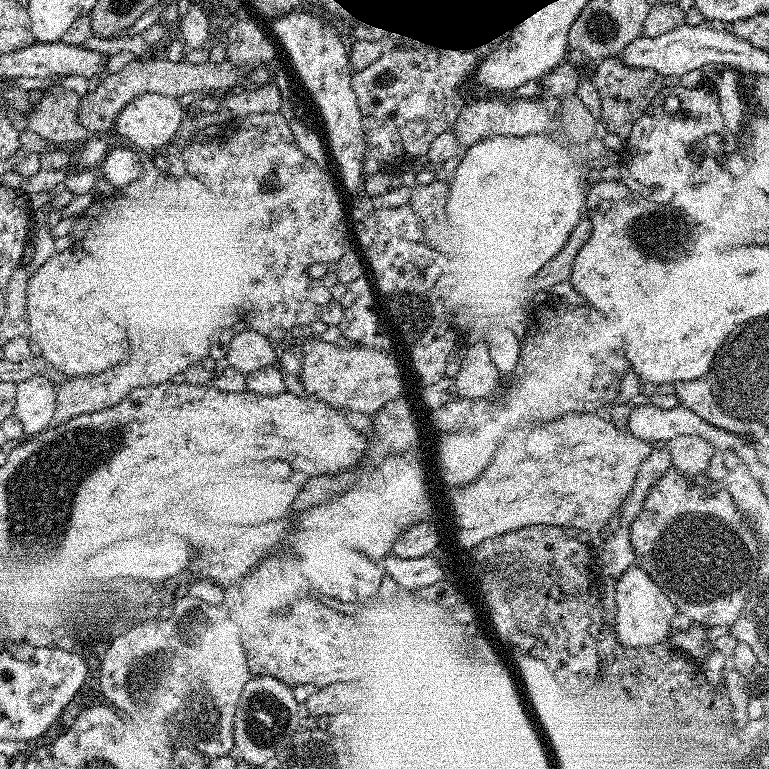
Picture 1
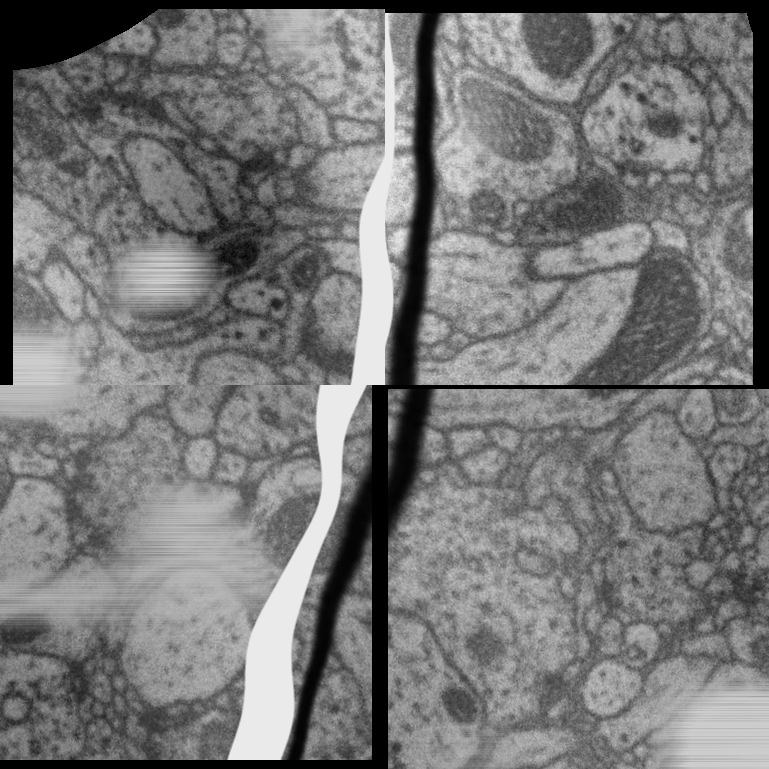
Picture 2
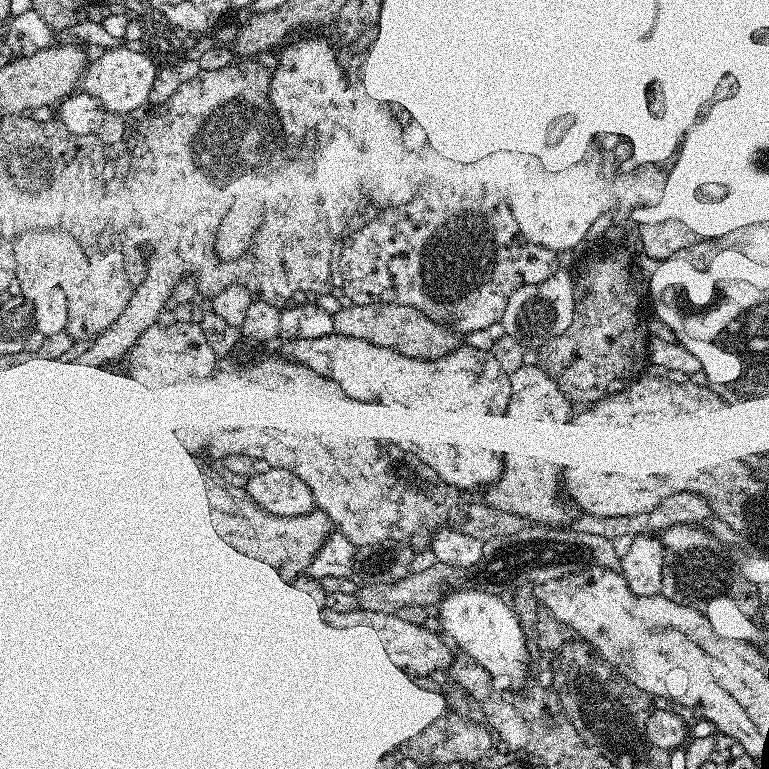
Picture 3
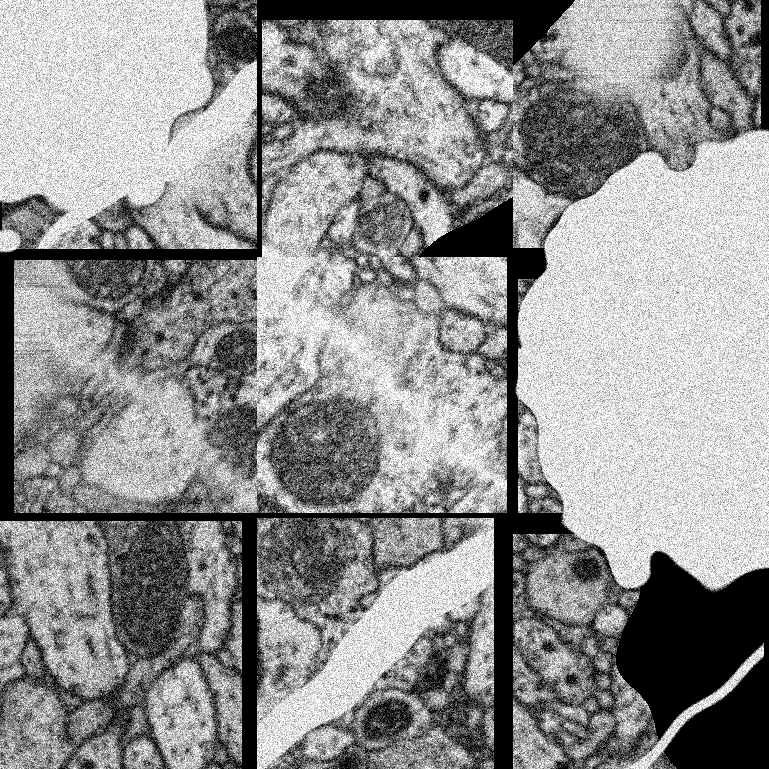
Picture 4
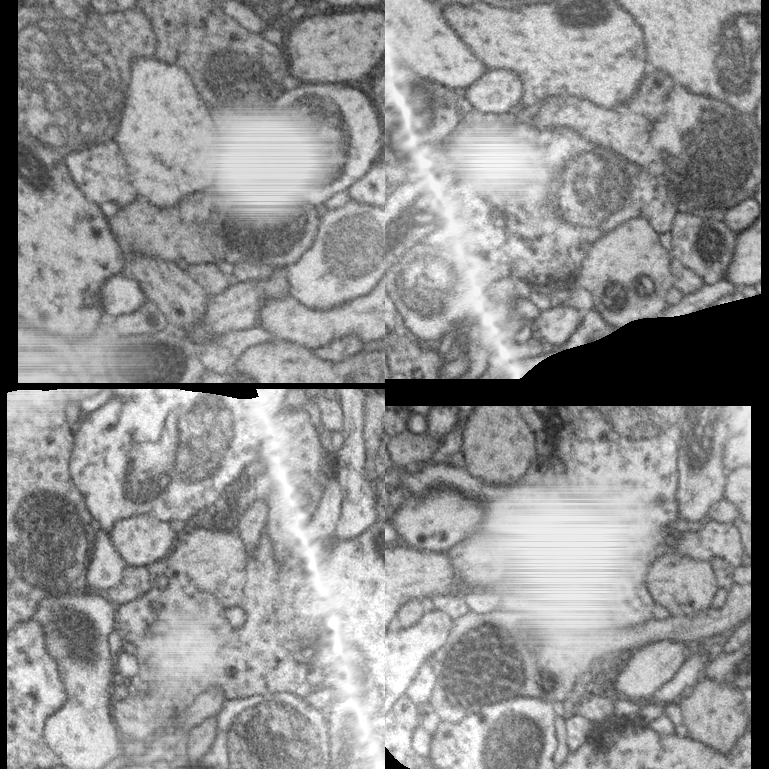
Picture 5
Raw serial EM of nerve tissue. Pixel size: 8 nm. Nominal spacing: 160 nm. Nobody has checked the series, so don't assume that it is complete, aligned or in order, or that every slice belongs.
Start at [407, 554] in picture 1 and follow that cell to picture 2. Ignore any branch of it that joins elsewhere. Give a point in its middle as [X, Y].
[616, 329]

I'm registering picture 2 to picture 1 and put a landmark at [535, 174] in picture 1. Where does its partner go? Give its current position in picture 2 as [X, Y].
[171, 671]

